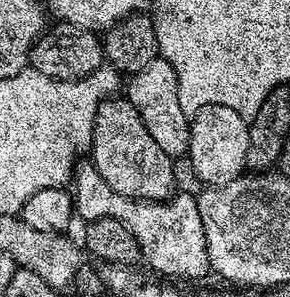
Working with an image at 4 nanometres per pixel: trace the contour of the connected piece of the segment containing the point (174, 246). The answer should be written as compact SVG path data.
M82 164L77 167L72 179L72 195L73 207L83 223L105 218L120 220L120 224L136 236L142 262L150 265L156 273L167 274L170 278L202 278L211 273L204 220L200 218L198 199L193 193L178 192L164 202L143 202L120 196L120 192L108 188L95 166Z

